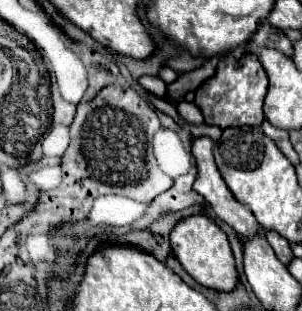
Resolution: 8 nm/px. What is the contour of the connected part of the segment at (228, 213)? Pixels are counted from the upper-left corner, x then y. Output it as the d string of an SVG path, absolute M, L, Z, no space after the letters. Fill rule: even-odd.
M201 137L201 139L193 139L193 149L191 149L195 161L197 161L197 169L199 169L199 177L195 181L195 191L199 195L205 197L205 201L211 205L211 209L215 211L215 215L225 221L229 227L235 229L237 235L241 235L243 239L253 239L255 235L261 233L261 225L255 221L255 215L251 213L251 209L247 209L247 205L235 201L233 193L229 191L229 187L225 185L217 165L215 165L215 159L213 159L213 141L209 137Z

